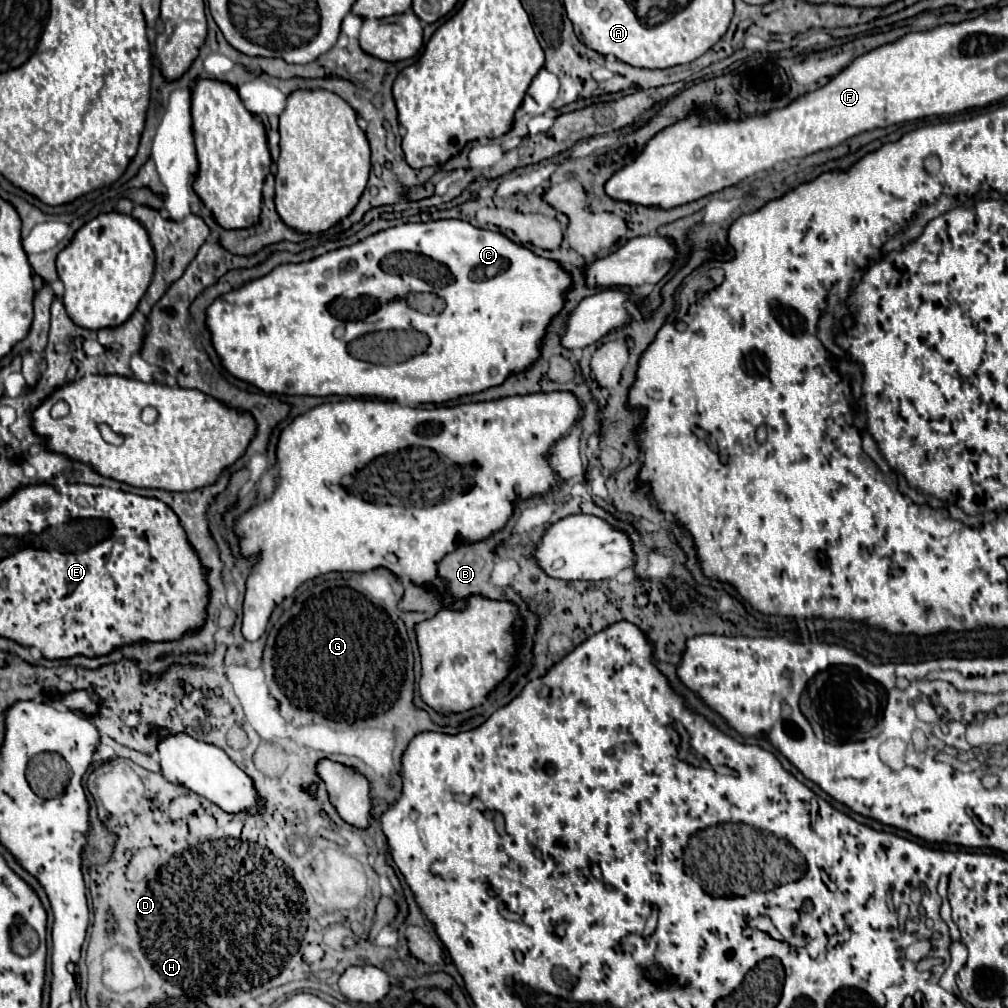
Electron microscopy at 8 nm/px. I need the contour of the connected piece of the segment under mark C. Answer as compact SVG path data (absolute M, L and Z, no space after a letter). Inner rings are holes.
M458 219L428 221L428 223L404 223L404 225L396 225L396 227L378 231L378 233L374 233L374 235L370 235L370 237L366 237L366 239L354 243L354 245L340 247L336 251L328 251L328 253L324 253L320 257L314 257L310 261L278 265L268 275L252 279L246 285L220 295L206 309L206 327L212 333L212 347L218 353L220 363L224 365L224 369L232 377L236 377L240 381L246 381L246 383L262 389L264 393L276 393L276 395L287 396L380 397L380 399L388 399L390 401L396 399L396 402L400 403L400 405L416 407L420 403L444 403L448 399L456 399L456 397L462 397L462 395L484 391L488 387L500 385L510 373L520 373L526 367L530 367L536 361L536 357L538 357L538 341L546 333L548 321L564 305L564 291L568 287L570 287L570 277L568 277L568 273L564 273L558 267L558 263L534 255L532 251L528 251L528 249L512 243L510 239L506 239L502 233L488 231L488 229L476 229L474 225L470 225L466 221L458 221ZM410 291L430 291L430 293L442 295L442 299L446 303L444 311L440 315L422 315L422 313L416 313L414 309L408 309L404 299L406 299L406 295ZM380 329L416 329L416 331L422 331L422 333L428 335L430 345L428 345L428 349L424 353L412 357L406 363L392 365L392 367L370 365L370 363L364 363L364 361L356 361L352 355L348 355L346 345L352 339L356 339L358 335L364 335L368 331L380 331Z

